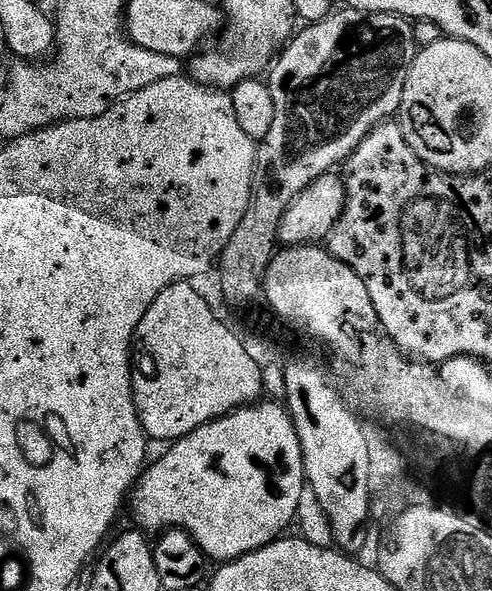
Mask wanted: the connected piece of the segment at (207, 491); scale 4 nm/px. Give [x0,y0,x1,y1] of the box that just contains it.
[132,401,307,564]

